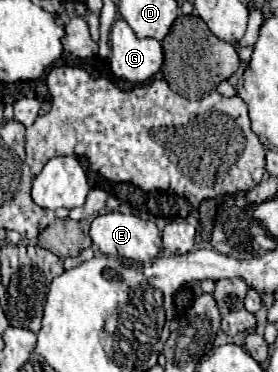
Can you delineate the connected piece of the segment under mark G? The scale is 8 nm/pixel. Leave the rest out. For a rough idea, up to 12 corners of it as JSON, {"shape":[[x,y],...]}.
{"shape":[[120,18],[110,32],[110,70],[144,84],[160,72],[162,44],[136,38]]}

